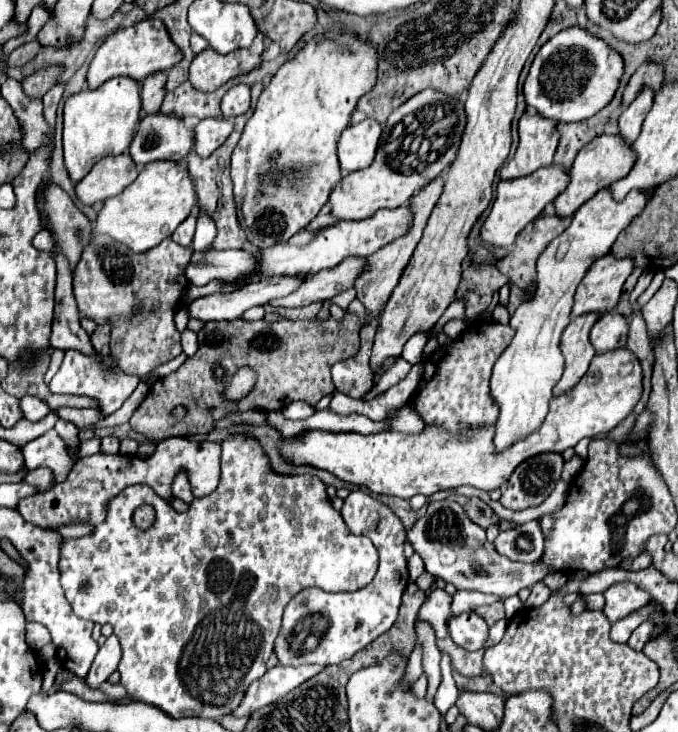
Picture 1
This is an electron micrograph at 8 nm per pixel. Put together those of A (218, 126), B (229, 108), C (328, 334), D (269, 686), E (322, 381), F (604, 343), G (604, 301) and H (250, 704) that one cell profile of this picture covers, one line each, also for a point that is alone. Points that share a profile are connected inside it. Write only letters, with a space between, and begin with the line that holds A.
A
B
C E
D H
F
G

